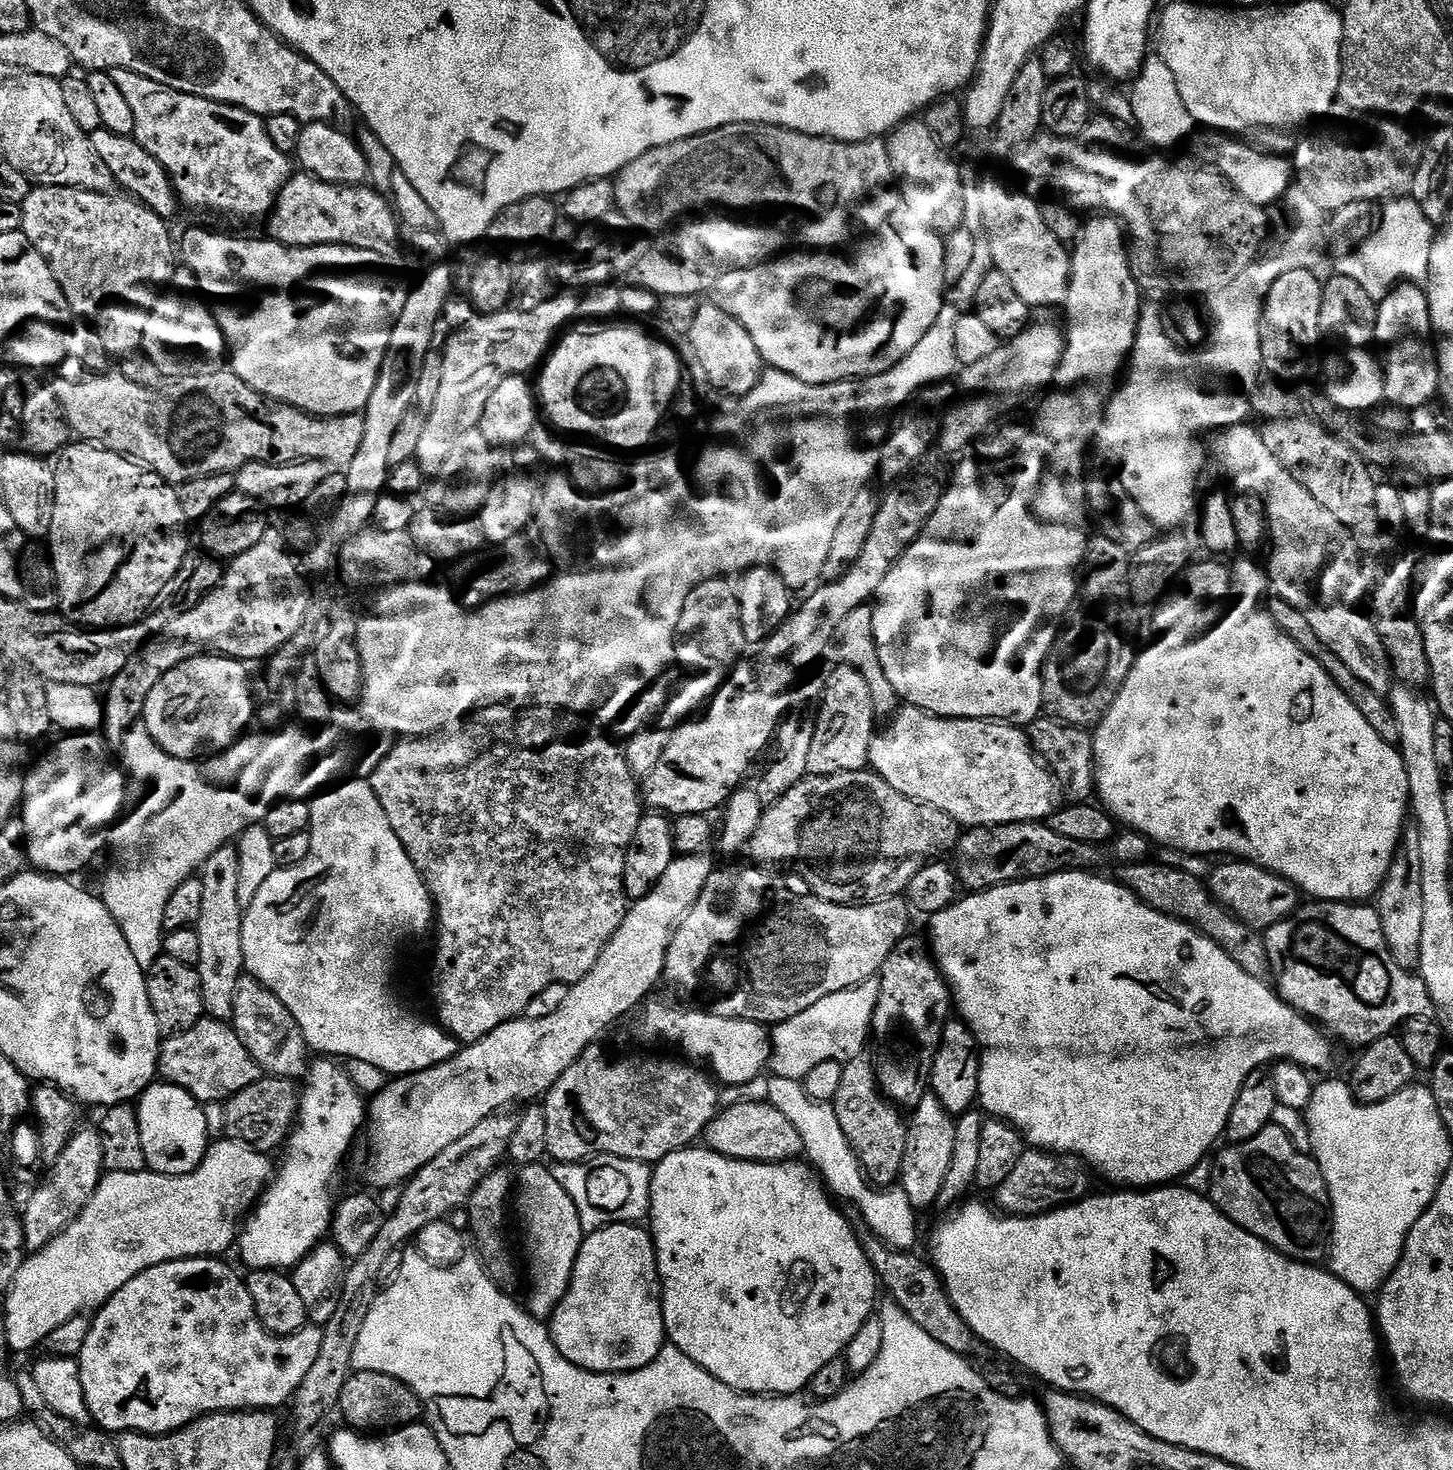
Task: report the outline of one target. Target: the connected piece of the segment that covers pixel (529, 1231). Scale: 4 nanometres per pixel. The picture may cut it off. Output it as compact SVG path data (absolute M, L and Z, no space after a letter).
M547 1163L520 1168L518 1192L519 1195L514 1200L514 1212L515 1215L516 1212L520 1215L520 1224L524 1227L524 1248L528 1251L526 1280L529 1280L529 1284L526 1310L537 1320L544 1322L560 1305L570 1286L586 1233L580 1221L578 1206L574 1206L574 1198L570 1198L570 1194L562 1190L562 1182L554 1178Z

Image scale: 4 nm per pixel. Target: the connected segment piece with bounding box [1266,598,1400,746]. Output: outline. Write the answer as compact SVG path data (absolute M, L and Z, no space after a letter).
M1279 598L1273 599L1273 601L1272 605L1270 605L1271 603L1267 605L1267 615L1272 617L1278 627L1280 627L1303 652L1310 654L1310 658L1314 658L1323 666L1326 674L1330 674L1332 681L1348 695L1350 702L1354 702L1354 706L1358 706L1358 711L1361 712L1362 718L1366 718L1366 722L1370 722L1370 726L1374 729L1374 734L1378 734L1378 738L1382 738L1387 744L1393 746L1399 745L1400 735L1398 734L1398 722L1392 713L1391 703L1374 690L1370 690L1370 686L1362 683L1357 676L1350 674L1350 670L1346 670L1342 658L1335 656L1335 654L1324 645L1322 638L1318 638L1318 634L1314 634L1314 630L1310 627L1310 622L1306 622L1306 617L1302 615L1302 610L1290 606L1290 602Z

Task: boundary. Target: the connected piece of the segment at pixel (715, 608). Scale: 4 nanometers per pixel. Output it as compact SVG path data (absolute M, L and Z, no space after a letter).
M731 579L707 580L690 590L690 598L686 598L686 606L682 606L682 618L676 631L676 651L692 667L689 669L701 673L731 669L745 655L744 648L748 647L746 634L742 634L736 584Z

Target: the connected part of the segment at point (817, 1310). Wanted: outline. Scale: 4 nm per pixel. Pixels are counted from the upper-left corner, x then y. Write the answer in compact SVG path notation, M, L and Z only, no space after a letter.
M693 1146L684 1148L681 1152L670 1154L666 1158L662 1158L660 1163L652 1168L652 1203L650 1205L650 1231L652 1240L656 1243L656 1269L660 1272L662 1281L662 1299L664 1302L664 1331L667 1339L678 1350L682 1350L682 1354L686 1354L694 1362L698 1362L698 1366L702 1366L702 1370L706 1370L714 1378L718 1378L718 1382L722 1382L726 1386L730 1386L735 1392L743 1392L745 1396L795 1396L803 1393L807 1389L808 1383L814 1378L814 1374L818 1374L818 1370L822 1370L822 1366L826 1366L826 1362L841 1359L842 1353L848 1347L848 1343L854 1338L854 1334L858 1334L858 1330L862 1330L862 1326L873 1315L876 1304L876 1288L878 1292L878 1277L876 1271L872 1268L870 1258L864 1253L863 1243L852 1228L848 1225L848 1220L835 1208L833 1197L830 1195L827 1187L822 1183L819 1175L807 1163L789 1162L787 1164L755 1164L754 1162L746 1162L745 1160L731 1160L725 1156L719 1156L717 1152L712 1152L706 1146Z

